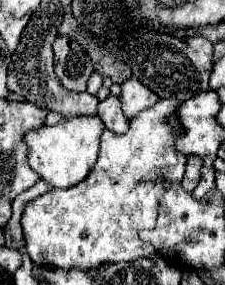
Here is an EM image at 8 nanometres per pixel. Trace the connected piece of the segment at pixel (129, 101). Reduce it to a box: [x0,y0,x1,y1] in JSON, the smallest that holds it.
[121,78,159,118]

